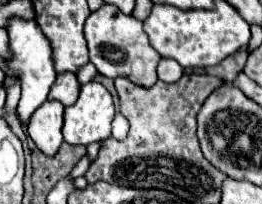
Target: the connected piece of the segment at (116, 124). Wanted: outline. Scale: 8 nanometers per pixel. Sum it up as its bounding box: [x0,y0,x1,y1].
[112,113,128,139]

